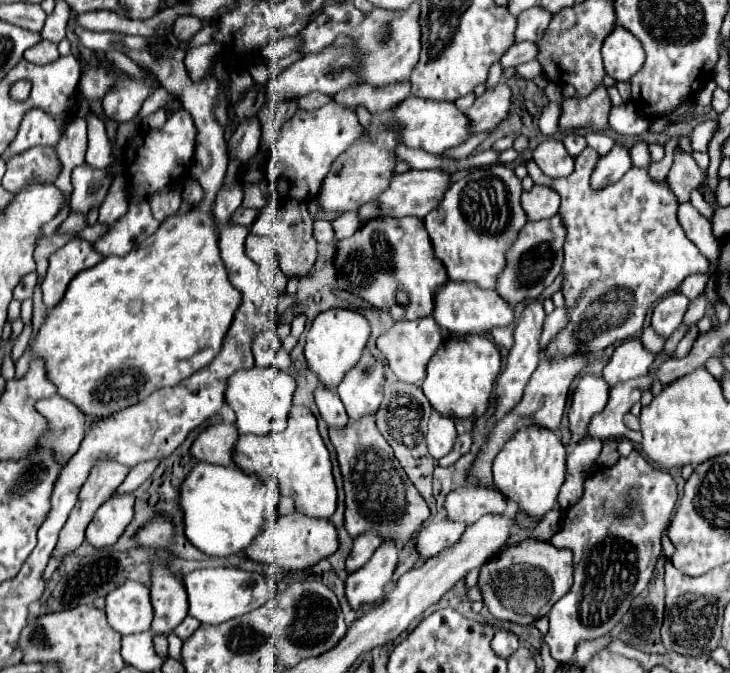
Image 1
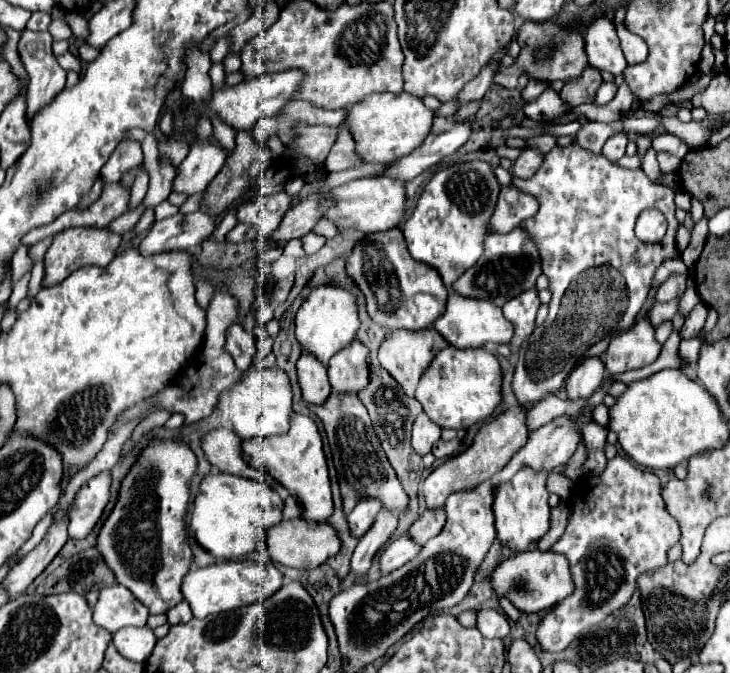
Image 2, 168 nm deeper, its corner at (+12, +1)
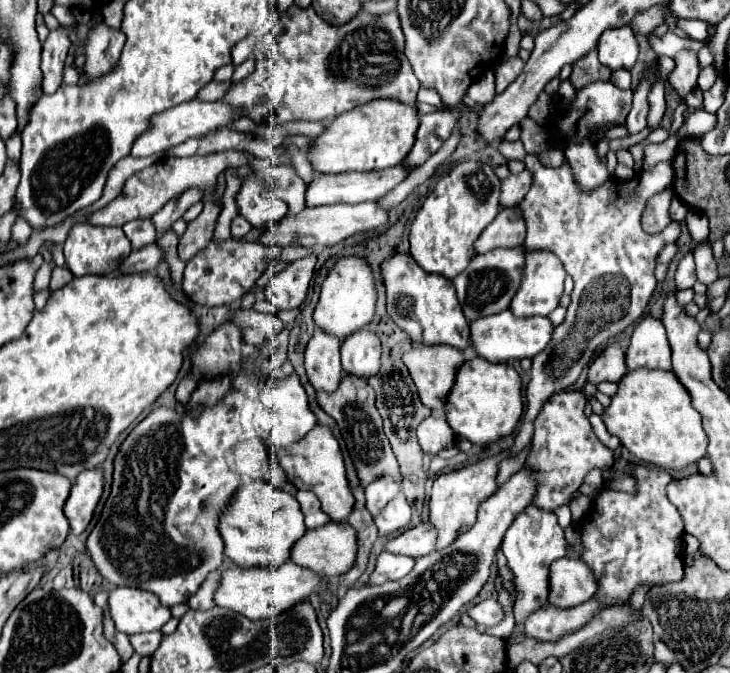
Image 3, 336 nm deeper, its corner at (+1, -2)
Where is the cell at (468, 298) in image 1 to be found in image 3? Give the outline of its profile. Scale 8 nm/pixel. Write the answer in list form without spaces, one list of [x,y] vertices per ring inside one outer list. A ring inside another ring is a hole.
[[[501,311],[501,313],[489,315],[489,317],[479,317],[479,319],[471,321],[469,331],[471,331],[471,337],[469,337],[471,347],[479,357],[483,357],[491,363],[503,363],[509,359],[533,357],[535,353],[539,353],[547,345],[547,339],[551,339],[553,325],[547,317],[519,319],[511,311]]]

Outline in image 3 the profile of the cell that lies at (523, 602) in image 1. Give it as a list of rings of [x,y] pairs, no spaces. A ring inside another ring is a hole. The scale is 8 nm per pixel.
[[[563,557],[551,563],[549,573],[549,599],[547,603],[571,609],[589,601],[597,591],[591,569],[577,557]]]

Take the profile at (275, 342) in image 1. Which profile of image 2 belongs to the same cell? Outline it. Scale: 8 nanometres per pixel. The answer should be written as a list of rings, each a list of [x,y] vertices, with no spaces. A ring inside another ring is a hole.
[[[240,323],[232,324],[232,326],[228,326],[224,350],[232,356],[234,364],[244,372],[244,370],[248,370],[248,366],[252,364],[252,360],[256,356],[256,338],[254,338],[254,334],[244,330]]]

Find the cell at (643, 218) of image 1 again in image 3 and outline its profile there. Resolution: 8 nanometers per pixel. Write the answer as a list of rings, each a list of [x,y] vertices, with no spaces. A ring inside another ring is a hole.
[[[527,155],[525,165],[529,171],[533,171],[531,189],[519,205],[523,211],[525,223],[527,223],[525,249],[529,249],[529,251],[535,251],[535,249],[551,251],[553,255],[557,255],[561,259],[565,271],[573,277],[575,287],[571,291],[571,305],[567,307],[567,315],[565,315],[563,323],[553,329],[551,341],[547,343],[547,347],[533,357],[531,381],[527,385],[527,413],[525,413],[521,427],[519,427],[519,433],[515,437],[511,457],[515,457],[523,447],[529,445],[529,441],[533,437],[535,417],[541,413],[543,405],[555,393],[561,393],[563,389],[571,389],[575,385],[583,367],[589,365],[589,361],[593,359],[599,345],[607,343],[609,339],[623,333],[629,325],[633,325],[635,321],[641,319],[641,315],[643,315],[643,311],[645,311],[645,307],[647,307],[647,303],[655,291],[655,285],[657,285],[655,267],[657,267],[659,251],[667,243],[675,243],[681,235],[681,223],[677,223],[677,221],[673,221],[673,225],[669,225],[663,233],[657,233],[657,235],[647,235],[641,229],[641,213],[643,213],[649,197],[653,197],[653,193],[659,193],[667,185],[673,183],[671,161],[661,161],[651,171],[641,171],[639,177],[633,177],[629,181],[621,181],[621,179],[611,181],[609,179],[601,187],[591,189],[591,191],[583,191],[579,187],[567,159],[561,167],[543,167],[535,159],[535,155]]]

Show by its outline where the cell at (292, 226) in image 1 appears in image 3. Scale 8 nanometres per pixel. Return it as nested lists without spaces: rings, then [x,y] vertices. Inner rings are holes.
[[[245,177],[243,187],[237,195],[237,205],[239,213],[251,221],[253,227],[259,227],[259,223],[265,227],[265,223],[279,221],[287,215],[287,203],[257,183],[257,177]]]

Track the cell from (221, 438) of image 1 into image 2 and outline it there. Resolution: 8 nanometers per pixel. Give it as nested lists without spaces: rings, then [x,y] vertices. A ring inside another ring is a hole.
[[[220,428],[220,430],[212,430],[210,434],[204,436],[204,454],[208,458],[208,462],[212,466],[216,466],[220,472],[228,472],[228,474],[236,474],[236,476],[242,476],[242,478],[254,478],[254,480],[260,480],[260,482],[266,482],[268,486],[272,486],[274,490],[278,490],[282,494],[282,498],[288,498],[290,494],[270,476],[266,474],[264,470],[256,470],[242,460],[242,454],[240,454],[240,436],[234,432],[234,430],[226,430],[226,428]]]

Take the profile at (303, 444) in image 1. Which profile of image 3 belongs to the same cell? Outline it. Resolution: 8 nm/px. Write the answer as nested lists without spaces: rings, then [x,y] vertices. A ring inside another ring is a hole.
[[[315,425],[303,439],[277,453],[283,471],[298,490],[313,491],[321,501],[321,511],[329,515],[331,521],[345,521],[353,509],[353,495],[345,477],[345,465],[341,449],[331,429],[325,425]]]

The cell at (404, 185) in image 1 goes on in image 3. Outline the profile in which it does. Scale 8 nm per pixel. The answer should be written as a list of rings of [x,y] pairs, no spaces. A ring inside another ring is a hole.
[[[363,201],[363,203],[337,203],[337,205],[319,205],[319,207],[305,207],[295,217],[285,217],[273,225],[269,225],[269,231],[263,235],[261,243],[269,243],[275,247],[287,247],[287,245],[337,245],[343,239],[355,235],[373,231],[389,221],[389,209],[381,209],[377,201]]]

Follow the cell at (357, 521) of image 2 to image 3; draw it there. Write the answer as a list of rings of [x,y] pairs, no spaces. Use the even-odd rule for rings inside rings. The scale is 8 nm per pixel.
[[[381,477],[379,481],[373,481],[371,485],[367,485],[365,489],[365,507],[371,513],[371,517],[377,517],[381,513],[381,509],[395,497],[395,493],[401,491],[401,485],[391,481],[391,477]]]

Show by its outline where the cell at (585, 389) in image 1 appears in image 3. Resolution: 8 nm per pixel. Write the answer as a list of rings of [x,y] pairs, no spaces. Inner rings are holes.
[[[609,345],[589,367],[587,383],[599,385],[603,381],[619,381],[627,373],[625,355],[619,345]]]

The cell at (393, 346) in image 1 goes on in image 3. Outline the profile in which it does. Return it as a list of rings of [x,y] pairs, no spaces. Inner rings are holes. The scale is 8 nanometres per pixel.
[[[421,345],[421,347],[413,347],[411,351],[407,351],[403,355],[403,363],[407,365],[409,375],[411,375],[413,383],[417,385],[423,405],[427,405],[433,411],[441,411],[445,407],[445,397],[455,381],[457,369],[463,361],[465,361],[463,351],[457,347],[451,347],[451,345]]]

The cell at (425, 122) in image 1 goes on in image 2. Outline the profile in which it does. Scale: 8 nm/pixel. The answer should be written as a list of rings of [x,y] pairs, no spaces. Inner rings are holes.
[[[370,94],[368,98],[362,98],[356,102],[356,106],[346,108],[346,120],[354,142],[356,142],[356,154],[368,162],[368,164],[388,164],[402,156],[408,156],[424,138],[428,136],[428,130],[432,128],[434,112],[428,110],[420,98],[412,98],[412,94]]]

